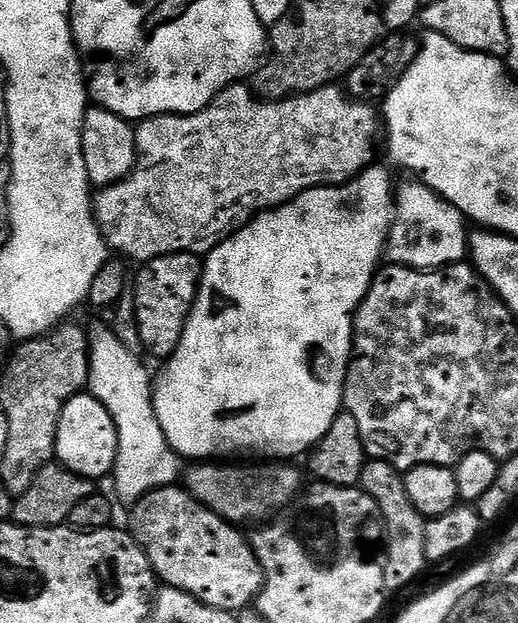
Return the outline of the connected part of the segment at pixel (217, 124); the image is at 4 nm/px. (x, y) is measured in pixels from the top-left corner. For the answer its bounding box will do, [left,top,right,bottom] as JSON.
[93,84,379,264]

